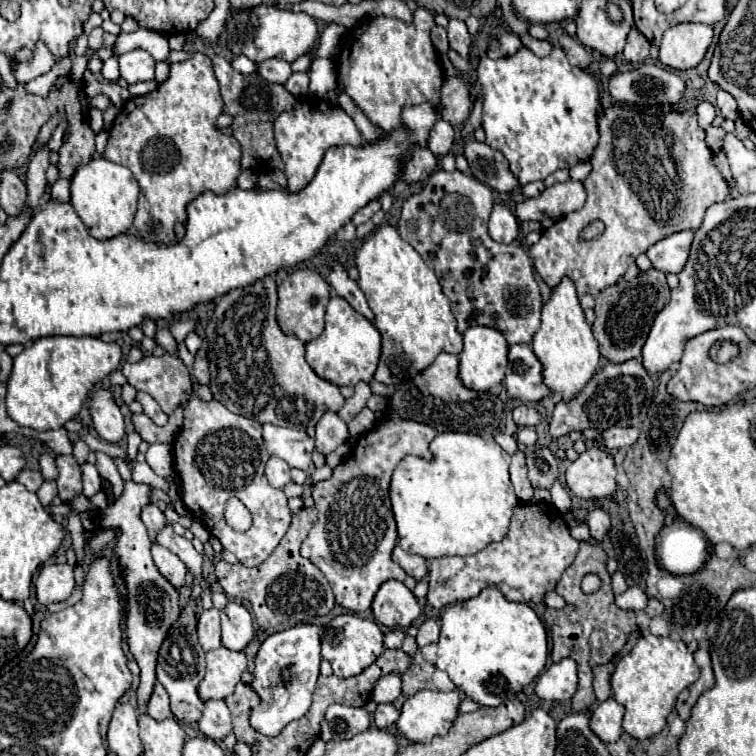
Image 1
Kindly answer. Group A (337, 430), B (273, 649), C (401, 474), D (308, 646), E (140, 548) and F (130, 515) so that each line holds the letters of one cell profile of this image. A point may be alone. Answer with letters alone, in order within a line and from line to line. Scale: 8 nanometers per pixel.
A
B D
C
E F

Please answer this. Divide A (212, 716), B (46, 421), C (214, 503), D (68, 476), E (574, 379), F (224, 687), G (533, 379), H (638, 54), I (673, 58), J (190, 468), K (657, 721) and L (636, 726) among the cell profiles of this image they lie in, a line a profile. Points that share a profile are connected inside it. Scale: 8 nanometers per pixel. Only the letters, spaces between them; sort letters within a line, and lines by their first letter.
A
B
C J
D
E
F
G
H
I
K L

